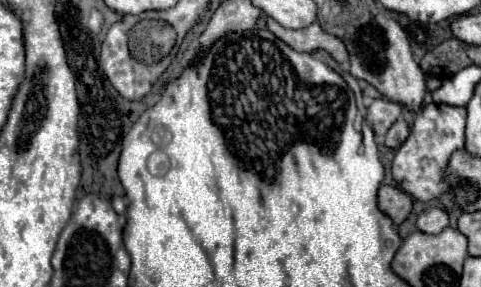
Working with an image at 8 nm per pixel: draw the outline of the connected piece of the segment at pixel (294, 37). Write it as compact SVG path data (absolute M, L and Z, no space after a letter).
M267 19L265 27L271 33L275 33L281 41L285 41L289 47L293 47L295 51L317 51L317 49L323 49L337 63L347 63L347 49L343 45L343 41L339 41L337 37L325 33L319 27L319 23L311 23L309 27L303 27L303 29L285 29L277 21Z

